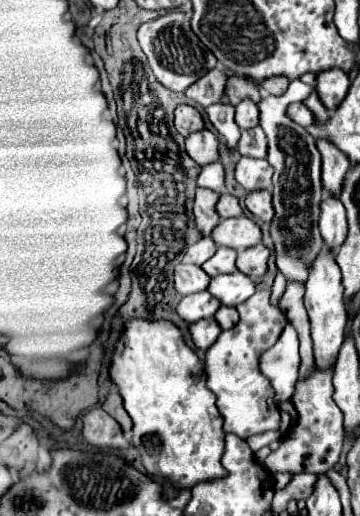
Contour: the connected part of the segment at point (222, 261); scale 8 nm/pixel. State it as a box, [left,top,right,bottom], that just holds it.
[202,247,236,277]

